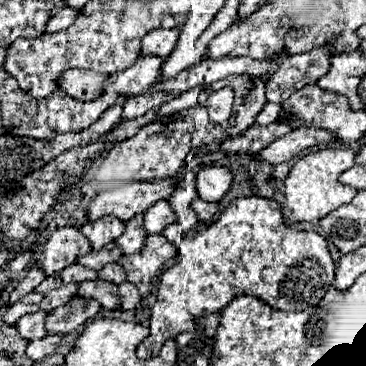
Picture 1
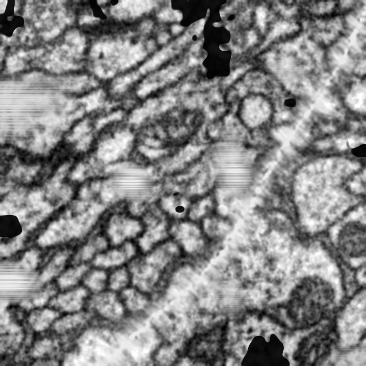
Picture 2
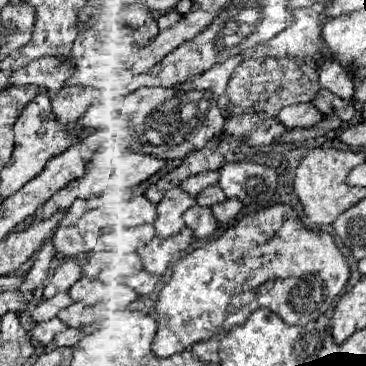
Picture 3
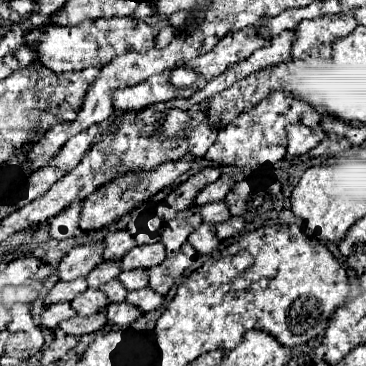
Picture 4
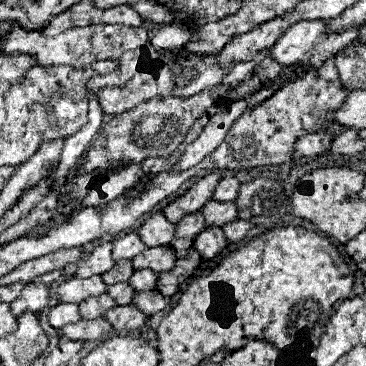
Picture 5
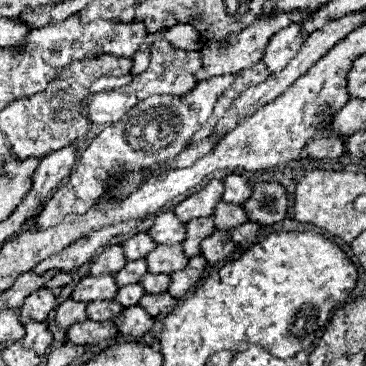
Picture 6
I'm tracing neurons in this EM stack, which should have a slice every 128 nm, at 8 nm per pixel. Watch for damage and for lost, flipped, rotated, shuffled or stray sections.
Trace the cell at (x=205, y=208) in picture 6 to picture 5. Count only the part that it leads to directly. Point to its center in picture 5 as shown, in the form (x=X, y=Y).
(x=193, y=200)

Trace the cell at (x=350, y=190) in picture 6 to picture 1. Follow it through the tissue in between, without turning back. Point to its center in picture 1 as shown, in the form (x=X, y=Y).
(x=313, y=191)

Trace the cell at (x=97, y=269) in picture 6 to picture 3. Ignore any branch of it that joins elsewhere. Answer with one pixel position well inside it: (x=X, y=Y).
(x=67, y=274)

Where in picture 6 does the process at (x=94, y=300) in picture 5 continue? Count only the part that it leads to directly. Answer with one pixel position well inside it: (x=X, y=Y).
(x=97, y=311)

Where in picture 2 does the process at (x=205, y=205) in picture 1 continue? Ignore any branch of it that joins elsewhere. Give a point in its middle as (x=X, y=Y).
(x=215, y=227)

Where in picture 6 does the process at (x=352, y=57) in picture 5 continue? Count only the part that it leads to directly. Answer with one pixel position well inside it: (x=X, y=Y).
(x=363, y=82)

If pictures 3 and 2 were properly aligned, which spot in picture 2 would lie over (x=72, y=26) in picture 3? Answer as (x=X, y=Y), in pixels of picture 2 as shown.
(x=72, y=15)

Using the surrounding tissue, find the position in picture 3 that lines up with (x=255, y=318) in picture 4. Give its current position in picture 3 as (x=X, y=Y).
(x=258, y=303)

